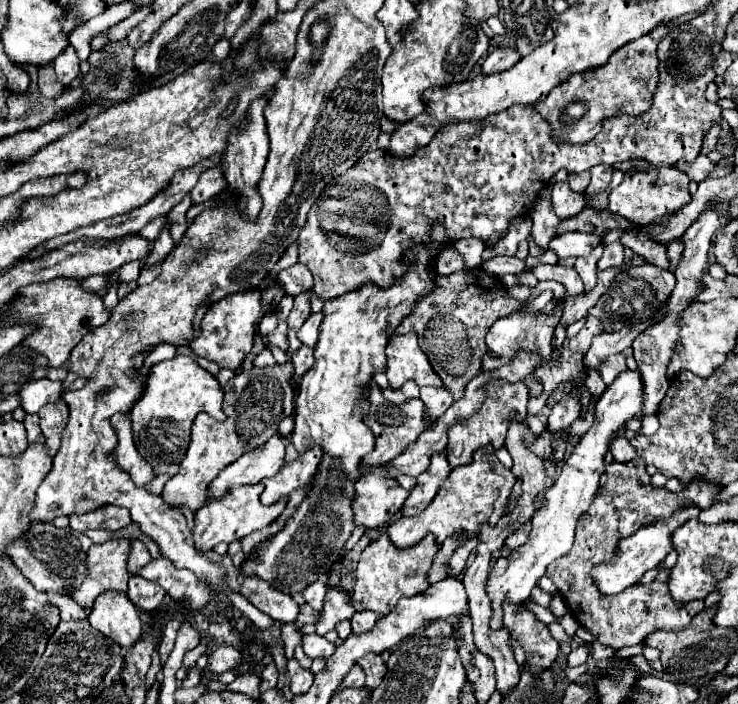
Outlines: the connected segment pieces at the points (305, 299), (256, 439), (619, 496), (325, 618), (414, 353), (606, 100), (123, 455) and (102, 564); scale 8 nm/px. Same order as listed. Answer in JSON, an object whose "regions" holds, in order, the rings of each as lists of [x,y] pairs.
{"regions":[[[[312,292],[298,294],[298,298],[294,298],[294,308],[286,320],[288,322],[288,350],[286,350],[288,356],[292,356],[302,346],[296,338],[296,332],[300,330],[302,322],[306,322],[306,318],[310,316],[310,296],[312,296]]],[[[276,364],[268,368],[252,368],[234,376],[224,386],[224,414],[226,420],[214,420],[208,414],[198,414],[192,424],[192,440],[184,462],[174,478],[164,486],[162,498],[170,504],[186,504],[196,512],[204,500],[208,484],[224,470],[230,462],[236,462],[242,454],[266,444],[278,430],[278,424],[294,414],[294,390],[290,378],[294,374],[292,364]]],[[[634,458],[624,464],[610,462],[606,466],[604,476],[600,478],[598,494],[594,496],[588,512],[584,512],[578,520],[572,550],[546,566],[546,576],[556,584],[570,614],[578,618],[580,626],[598,636],[600,644],[612,646],[614,650],[624,646],[636,646],[642,644],[646,634],[654,630],[686,628],[690,620],[704,610],[704,602],[700,600],[688,602],[686,606],[674,606],[669,590],[662,590],[660,582],[633,584],[614,598],[598,598],[598,594],[594,594],[594,586],[590,586],[590,578],[586,578],[586,570],[602,562],[602,558],[610,558],[610,550],[614,550],[614,546],[618,546],[624,536],[631,536],[640,527],[658,519],[668,519],[676,510],[682,510],[692,504],[704,510],[714,502],[714,496],[718,492],[718,486],[710,490],[710,486],[702,486],[702,482],[694,482],[694,486],[686,486],[686,490],[680,490],[676,494],[670,494],[666,488],[654,488],[648,472],[644,472],[642,458]]],[[[328,590],[324,598],[324,608],[320,610],[320,618],[314,624],[318,635],[324,636],[334,630],[340,620],[350,620],[354,616],[356,610],[348,604],[348,600],[350,598],[344,590]]],[[[414,332],[388,340],[384,374],[390,388],[402,386],[406,380],[414,380],[418,386],[442,386],[442,380],[434,374],[428,358],[422,354]]],[[[660,24],[650,34],[622,46],[610,56],[610,62],[598,70],[588,70],[586,74],[574,74],[556,86],[548,98],[534,104],[534,110],[552,126],[552,138],[556,142],[586,144],[598,132],[606,118],[620,114],[642,116],[652,106],[652,94],[658,84],[658,58],[654,54],[658,42],[668,34],[668,26]]],[[[130,416],[118,422],[118,450],[114,450],[114,456],[118,458],[118,466],[122,466],[130,478],[134,478],[134,484],[146,486],[150,480],[154,480],[152,466],[142,458],[142,454],[138,454],[134,446]]],[[[128,538],[94,544],[86,556],[86,564],[88,564],[86,578],[80,588],[70,590],[70,598],[76,604],[80,604],[84,610],[90,610],[94,598],[102,590],[126,592],[128,552],[130,552]]]]}

